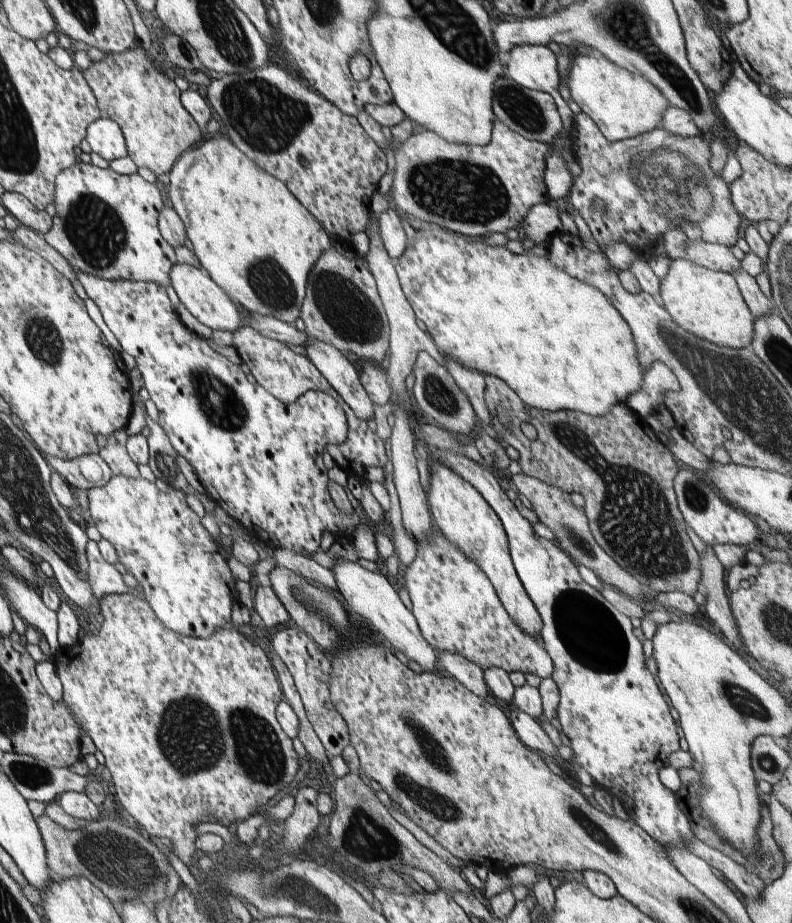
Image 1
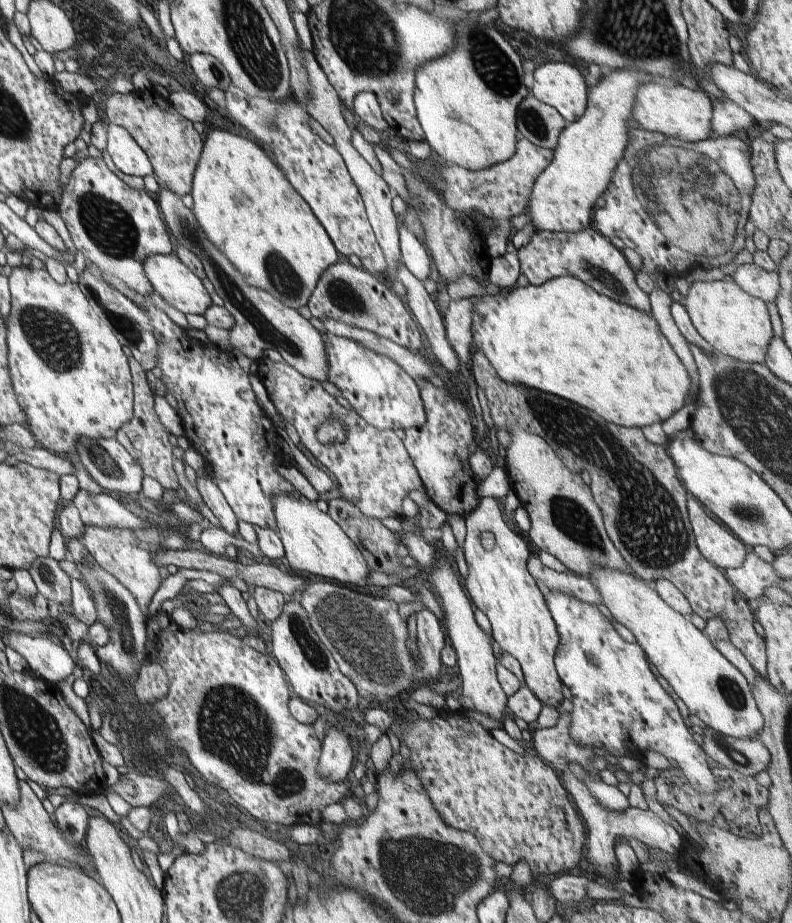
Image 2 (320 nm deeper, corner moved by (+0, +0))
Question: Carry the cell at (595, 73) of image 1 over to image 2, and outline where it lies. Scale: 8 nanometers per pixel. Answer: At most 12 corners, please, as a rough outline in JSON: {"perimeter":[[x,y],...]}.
{"perimeter":[[640,85],[633,118],[686,143],[710,139],[712,97],[702,88]]}

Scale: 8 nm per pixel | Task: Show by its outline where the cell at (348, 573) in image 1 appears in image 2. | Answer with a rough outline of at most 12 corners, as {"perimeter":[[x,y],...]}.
{"perimeter":[[272,493],[285,566],[368,591],[360,549],[304,496]]}

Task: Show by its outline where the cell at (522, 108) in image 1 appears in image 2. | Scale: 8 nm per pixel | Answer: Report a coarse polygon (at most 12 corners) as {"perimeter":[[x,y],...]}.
{"perimeter":[[531,90],[517,110],[519,136],[556,148],[567,123]]}

